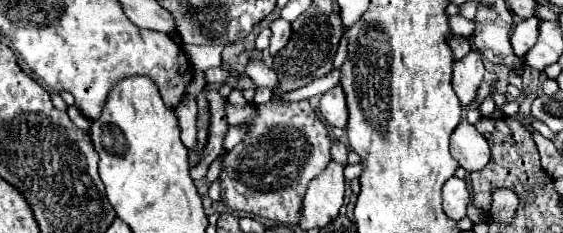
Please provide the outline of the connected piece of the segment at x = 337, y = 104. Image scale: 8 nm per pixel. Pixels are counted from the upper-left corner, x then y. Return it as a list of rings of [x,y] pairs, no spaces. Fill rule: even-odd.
[[[340,86],[330,88],[322,100],[320,100],[320,112],[326,118],[326,122],[330,126],[338,126],[338,128],[346,128],[348,122],[348,108],[346,108],[346,96],[342,92]]]

